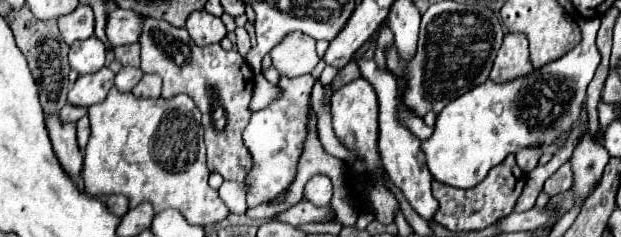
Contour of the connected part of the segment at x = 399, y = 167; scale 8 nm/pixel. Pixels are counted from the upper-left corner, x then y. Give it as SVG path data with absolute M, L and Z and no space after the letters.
M359 56L357 66L361 70L361 76L367 82L371 82L371 86L375 88L377 100L379 100L379 140L377 140L377 148L379 148L379 154L381 154L381 164L383 164L389 180L397 188L401 188L401 192L405 194L411 208L421 218L431 220L433 214L437 212L437 202L431 194L431 172L427 172L427 164L423 160L421 140L417 136L411 136L411 132L407 132L407 128L403 128L403 124L399 124L399 118L395 116L395 108L399 106L397 76L393 72L389 72L387 68L377 66L375 58Z

